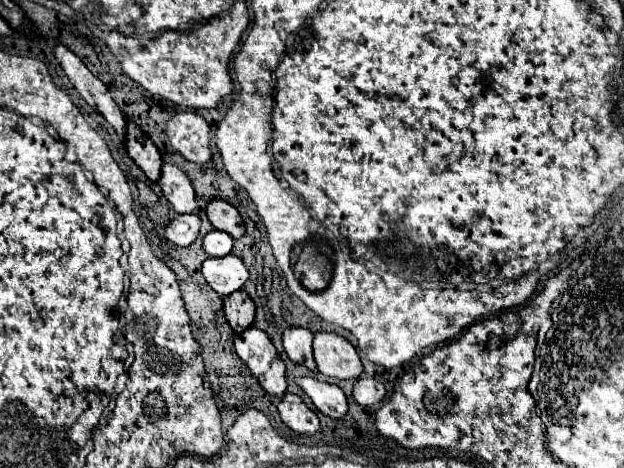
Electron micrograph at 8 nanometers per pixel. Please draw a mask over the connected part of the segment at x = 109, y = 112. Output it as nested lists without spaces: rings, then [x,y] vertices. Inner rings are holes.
[[[65,45],[55,47],[55,57],[61,63],[63,71],[67,73],[73,87],[81,93],[81,97],[115,127],[115,131],[119,133],[121,139],[125,139],[125,117],[123,117],[121,109],[117,107],[117,103],[111,99],[107,87]]]

